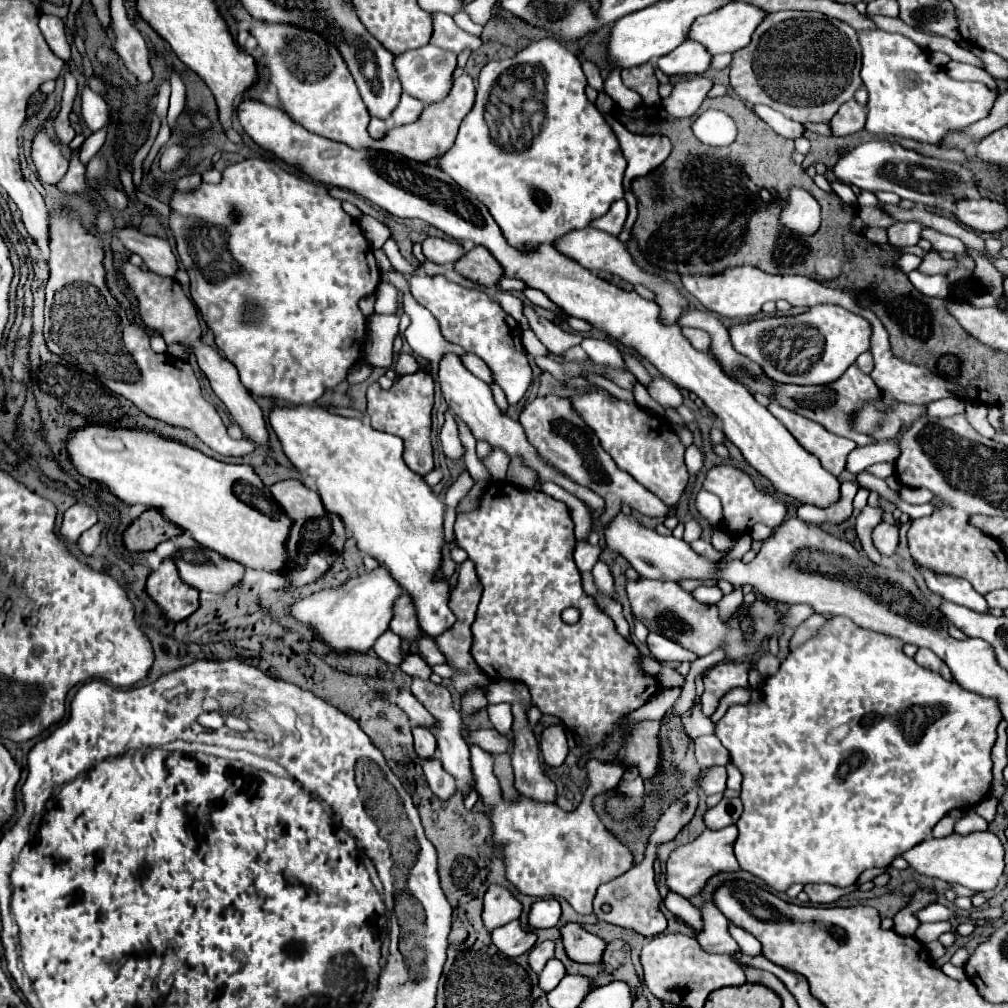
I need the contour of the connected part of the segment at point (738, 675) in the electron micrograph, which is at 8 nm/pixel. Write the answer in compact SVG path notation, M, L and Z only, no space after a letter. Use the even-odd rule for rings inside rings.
M719 662L709 668L709 672L703 676L705 690L701 694L701 710L705 716L711 716L717 710L721 698L733 688L749 688L749 668L751 664L747 662Z

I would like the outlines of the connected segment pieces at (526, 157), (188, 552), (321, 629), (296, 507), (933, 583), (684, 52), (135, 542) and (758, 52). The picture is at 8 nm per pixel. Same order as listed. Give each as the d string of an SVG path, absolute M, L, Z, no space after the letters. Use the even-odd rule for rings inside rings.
M545 38L529 44L509 60L489 62L477 80L477 100L463 120L453 148L441 158L424 164L439 165L461 188L469 190L483 202L499 224L509 246L521 252L535 252L541 244L553 244L571 230L581 230L591 220L607 214L609 206L623 198L623 172L627 160L619 148L617 136L605 118L585 96L585 74L581 62L557 38ZM523 62L545 68L545 100L543 130L523 154L507 154L491 142L484 119L485 107L495 78L507 66L523 66Z
M191 536L185 538L185 544L177 548L173 560L181 580L199 592L229 592L245 572L239 562L199 546Z
M379 566L371 574L363 574L351 578L349 582L341 584L339 588L325 588L291 606L291 616L313 630L313 634L329 646L337 654L353 654L353 652L367 652L375 640L389 628L393 618L393 602L399 598L401 588L389 576L389 572Z
M283 480L283 482L273 484L269 490L271 490L275 502L283 508L283 512L293 522L291 534L287 536L287 566L283 572L285 586L281 588L283 592L291 592L301 586L313 584L331 568L331 564L337 560L337 556L343 550L347 532L345 532L341 518L335 514L329 514L325 510L319 494L309 490L307 486L303 486L299 480ZM289 560L291 560L291 568L289 568Z
M919 568L919 572L925 576L925 582L931 592L935 592L951 602L957 602L961 606L967 606L969 610L975 610L979 614L989 612L985 598L979 592L975 592L967 580L957 578L957 576L949 576L949 574L935 574L935 572L921 570L921 568Z
M693 40L683 42L671 54L665 54L657 60L659 70L665 76L687 76L687 74L703 74L709 68L711 54Z
M147 510L123 532L123 544L129 552L147 552L177 534L181 530L175 524L167 522L157 510Z
M783 10L775 14L767 14L767 18L761 22L761 26L755 28L755 34L751 36L749 46L737 50L733 54L731 62L731 88L737 92L737 96L749 104L765 104L773 110L781 112L783 116L795 120L795 122L829 122L841 104L849 102L857 88L863 86L863 80L859 76L861 70L861 50L859 50L859 36L857 32L839 20L829 20L819 12L793 12ZM797 22L803 22L803 30L795 30Z

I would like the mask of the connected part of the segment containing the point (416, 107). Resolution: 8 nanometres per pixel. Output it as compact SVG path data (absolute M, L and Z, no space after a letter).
M409 94L401 95L401 102L399 106L395 108L395 112L391 114L391 124L393 126L399 126L399 124L409 124L409 122L415 122L421 114L421 110L425 108L425 104L417 98L411 98Z

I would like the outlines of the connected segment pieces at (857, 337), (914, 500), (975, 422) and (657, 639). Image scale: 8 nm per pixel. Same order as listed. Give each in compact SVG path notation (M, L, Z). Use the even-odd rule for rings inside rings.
M831 304L813 306L799 316L763 318L731 328L733 348L753 362L759 362L771 380L803 386L829 384L841 378L857 356L869 350L869 336L871 326L865 318Z
M902 486L899 493L901 494L901 498L910 504L930 503L934 498L933 493L923 488Z
M967 404L965 408L967 420L971 422L971 426L985 438L995 438L995 430L991 428L991 424L987 422L987 406L983 404Z
M651 632L647 636L647 646L649 646L649 652L659 662L691 662L691 660L697 658L694 653L685 650L685 648L681 648L675 642L671 642L667 636L655 634L655 632Z

